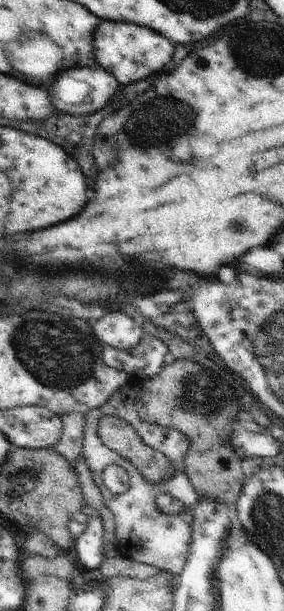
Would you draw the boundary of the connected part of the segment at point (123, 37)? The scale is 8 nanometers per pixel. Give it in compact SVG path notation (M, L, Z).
M101 20L94 33L94 54L100 68L110 73L120 85L137 83L141 79L158 76L173 59L175 43L167 36L140 25Z

